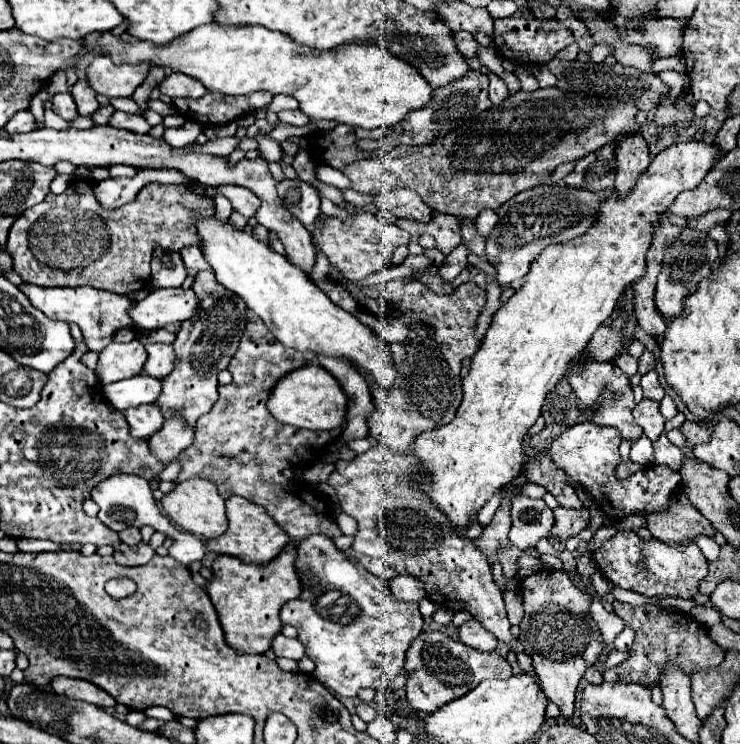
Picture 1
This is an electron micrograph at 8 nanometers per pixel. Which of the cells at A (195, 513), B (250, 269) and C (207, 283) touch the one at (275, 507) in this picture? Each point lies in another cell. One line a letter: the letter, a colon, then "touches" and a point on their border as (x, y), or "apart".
A: touches (207, 480)
B: touches (275, 336)
C: touches (239, 339)

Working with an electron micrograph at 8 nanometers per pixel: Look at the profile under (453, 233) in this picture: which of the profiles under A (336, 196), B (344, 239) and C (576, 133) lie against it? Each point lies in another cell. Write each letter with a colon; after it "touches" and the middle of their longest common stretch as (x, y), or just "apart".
A: apart
B: touches (402, 229)
C: touches (448, 213)

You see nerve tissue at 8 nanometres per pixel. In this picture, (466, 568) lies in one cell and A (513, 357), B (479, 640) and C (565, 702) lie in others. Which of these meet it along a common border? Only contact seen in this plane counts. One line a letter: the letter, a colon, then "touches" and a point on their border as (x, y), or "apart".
A: touches (428, 496)
B: touches (487, 630)
C: touches (528, 657)

